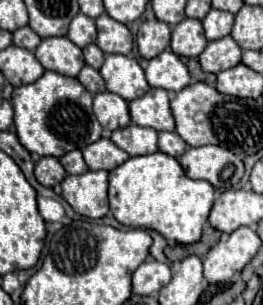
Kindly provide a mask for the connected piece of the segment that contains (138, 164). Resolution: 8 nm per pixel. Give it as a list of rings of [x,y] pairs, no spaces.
[[[162,151],[130,157],[110,171],[110,211],[126,227],[154,229],[166,239],[188,245],[202,237],[202,227],[214,203],[214,187],[208,181],[190,179],[176,157]]]

